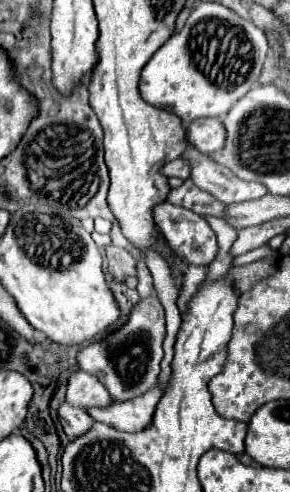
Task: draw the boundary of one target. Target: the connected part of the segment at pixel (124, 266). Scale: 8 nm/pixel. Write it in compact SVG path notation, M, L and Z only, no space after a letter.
M107 246L107 266L109 272L113 274L113 278L117 280L125 280L127 276L135 276L135 258L119 248L119 246Z

